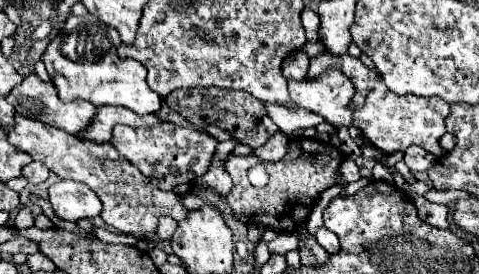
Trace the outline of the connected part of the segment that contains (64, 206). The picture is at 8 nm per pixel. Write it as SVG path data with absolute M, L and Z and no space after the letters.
M58 181L48 189L54 215L64 221L80 221L84 217L98 217L102 211L100 199L78 181Z

